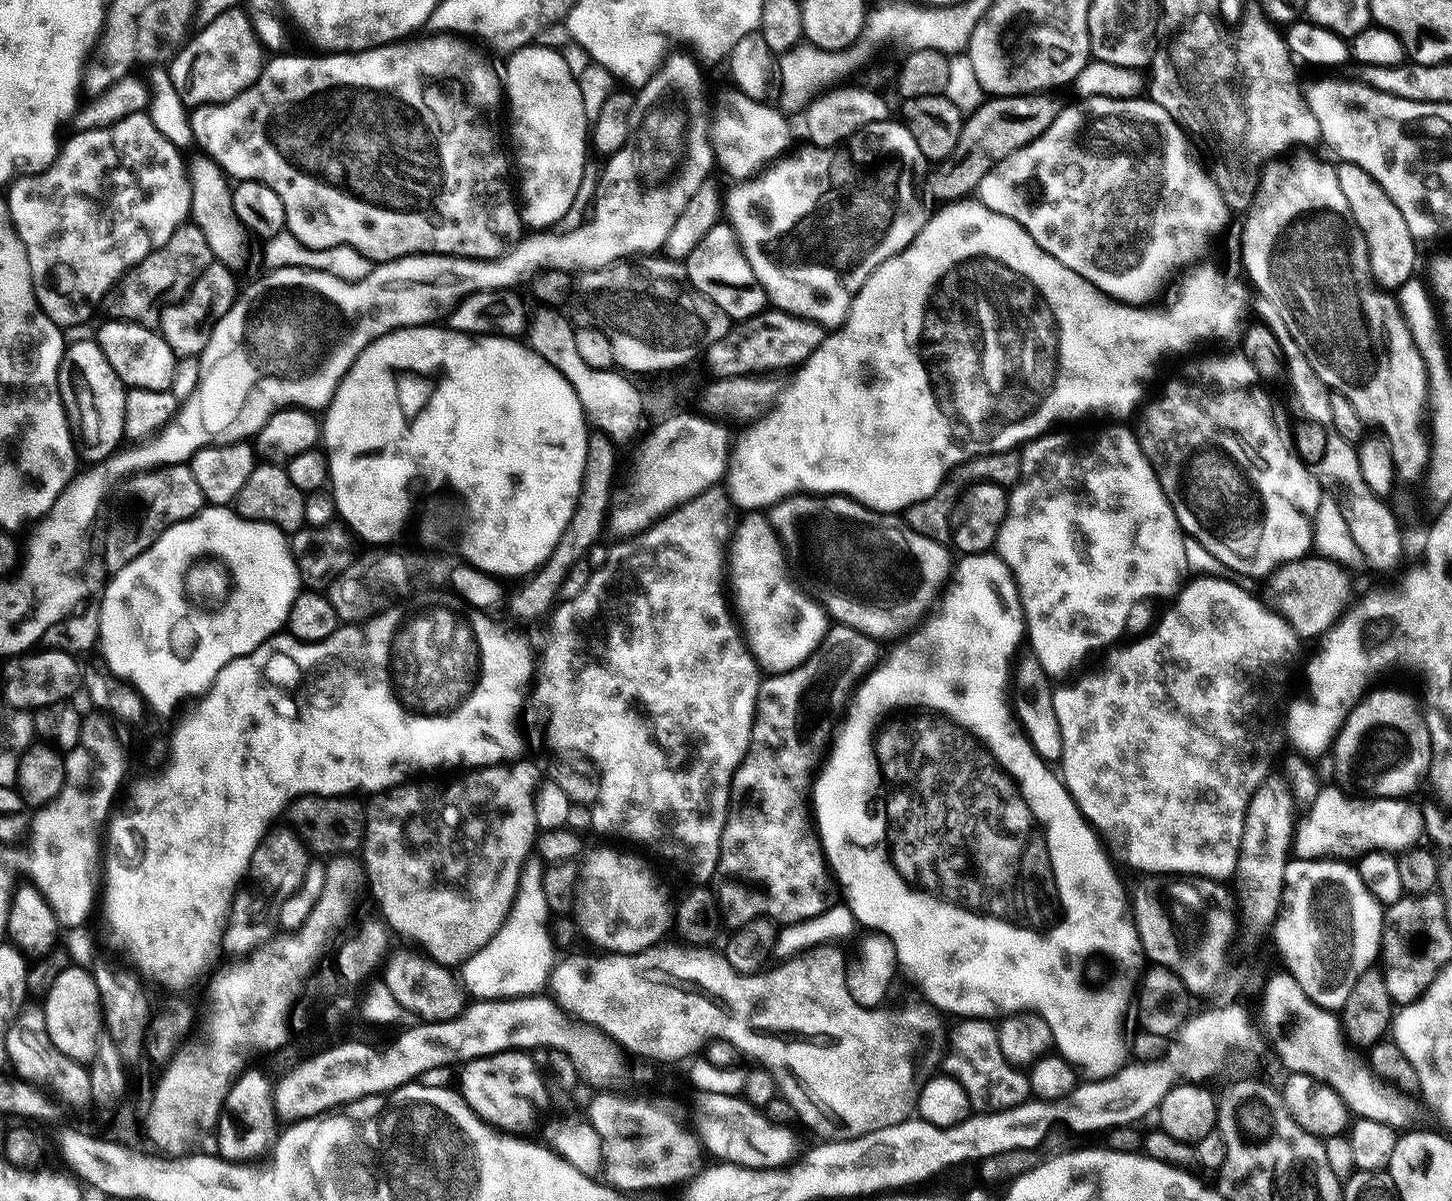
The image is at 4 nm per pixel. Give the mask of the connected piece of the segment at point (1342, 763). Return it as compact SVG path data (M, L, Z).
M1378 688L1356 703L1330 749L1336 767L1335 783L1364 784L1363 795L1377 800L1408 798L1420 783L1425 783L1428 775L1432 757L1430 730L1426 730L1424 712L1410 693Z

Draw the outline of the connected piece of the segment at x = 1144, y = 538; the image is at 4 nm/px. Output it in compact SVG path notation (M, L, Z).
M1120 422L1109 424L1112 424L1109 428L1100 428L1097 432L1080 432L1077 436L1067 436L1064 432L1056 432L1060 430L1052 430L1023 445L1020 452L1020 478L1011 485L1008 492L1006 518L998 530L996 539L995 555L1011 570L1016 580L1016 588L1020 592L1020 604L1024 607L1026 640L1029 645L1032 643L1031 653L1038 658L1038 662L1042 662L1042 670L1046 670L1046 674L1053 678L1074 671L1095 648L1107 649L1115 645L1115 640L1123 634L1124 627L1132 616L1132 607L1139 600L1148 600L1151 596L1175 597L1185 579L1184 571L1188 568L1188 548L1184 545L1184 530L1158 482L1152 463L1148 461L1140 441L1136 439L1135 431L1131 427L1123 428L1120 425L1123 423Z

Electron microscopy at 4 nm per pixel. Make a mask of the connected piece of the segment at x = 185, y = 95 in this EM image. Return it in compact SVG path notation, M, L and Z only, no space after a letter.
M243 7L230 8L218 14L213 21L203 25L196 37L189 39L175 53L167 71L173 80L178 98L189 109L204 104L224 104L230 98L245 92L260 76L266 55L260 49L261 37L257 36L252 17Z

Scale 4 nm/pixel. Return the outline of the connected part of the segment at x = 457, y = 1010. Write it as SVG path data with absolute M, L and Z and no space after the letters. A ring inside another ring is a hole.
M406 948L393 949L385 961L386 970L382 974L382 981L407 1013L413 1013L425 1023L450 1021L459 1016L466 1007L466 1001L462 998L464 994L457 975L453 975L447 965L416 952Z

